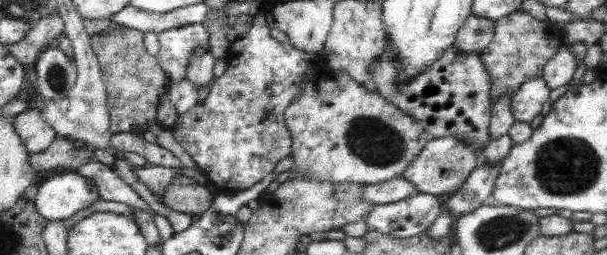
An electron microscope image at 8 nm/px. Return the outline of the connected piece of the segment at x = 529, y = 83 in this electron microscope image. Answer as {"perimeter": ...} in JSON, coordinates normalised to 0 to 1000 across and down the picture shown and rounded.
{"perimeter":[[[893,294],[871,302],[843,376],[842,424],[848,467],[875,482],[890,447],[893,412],[904,388],[908,353]]]}

